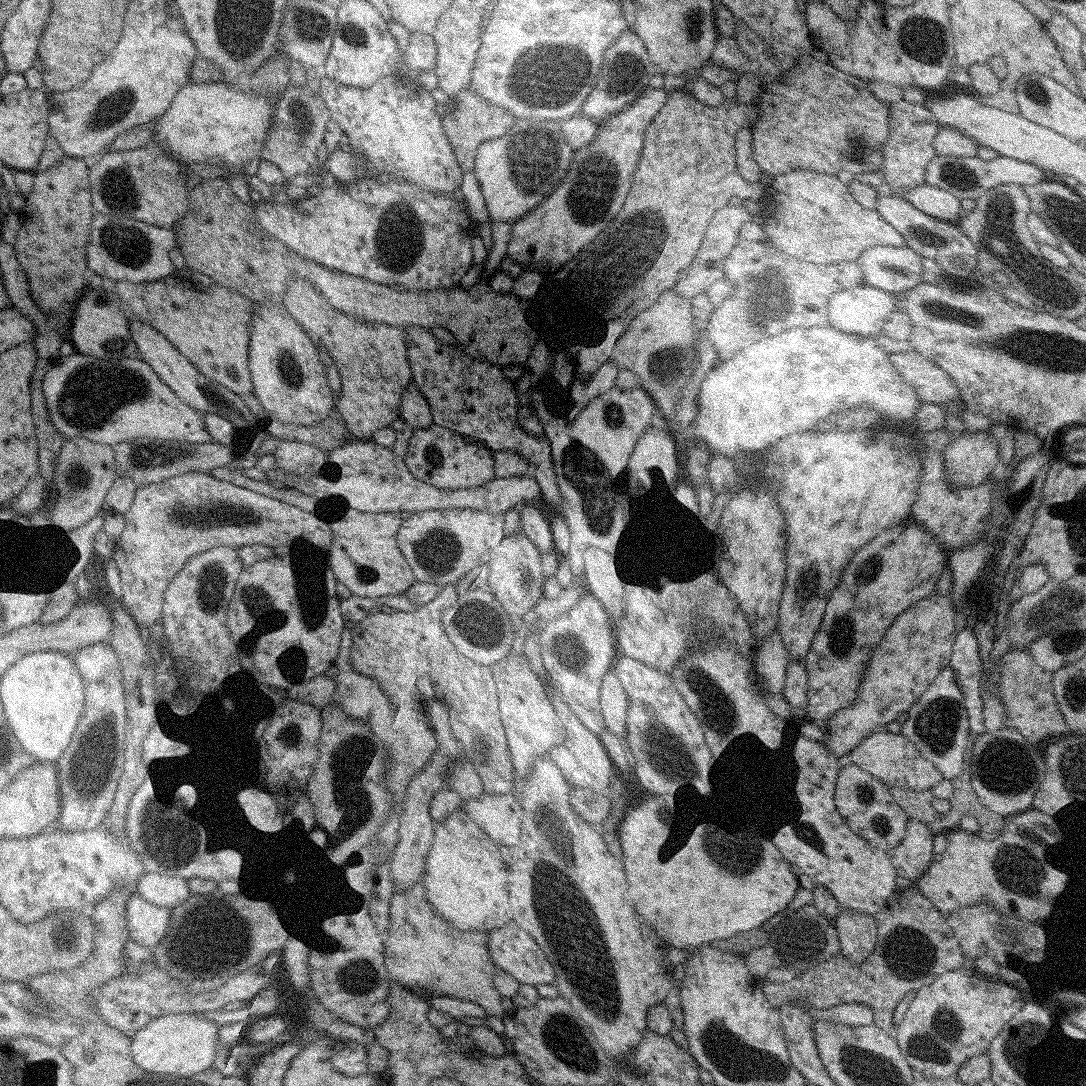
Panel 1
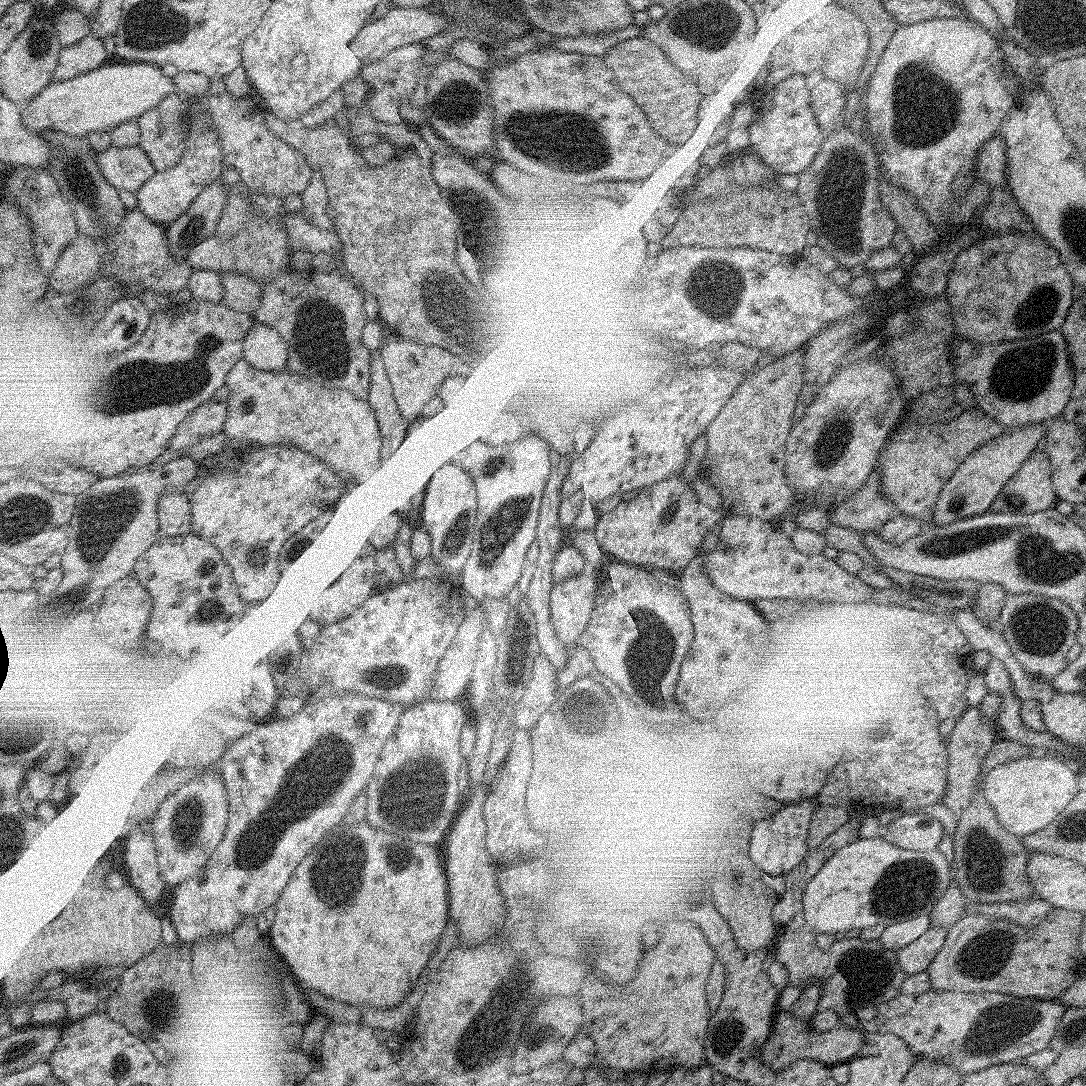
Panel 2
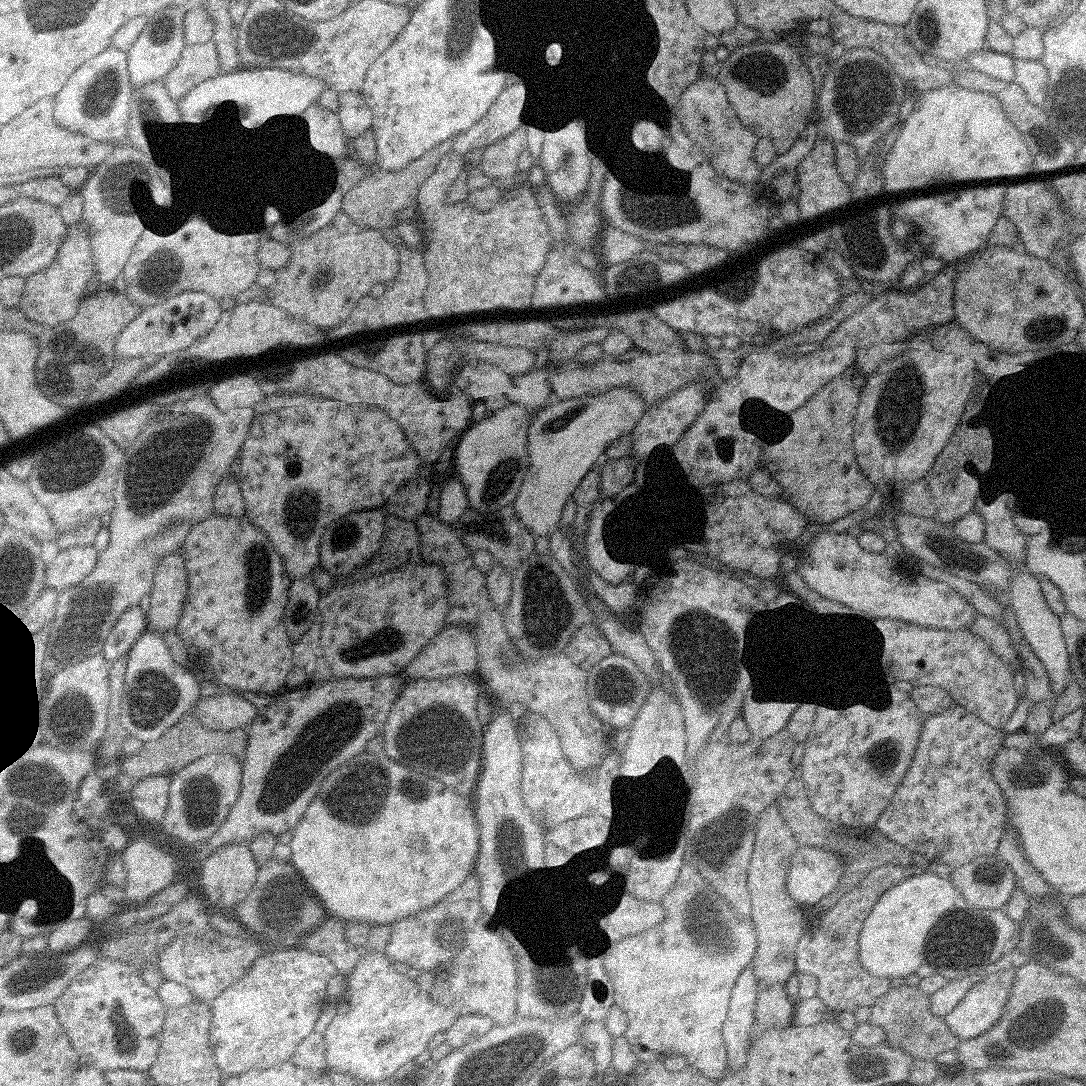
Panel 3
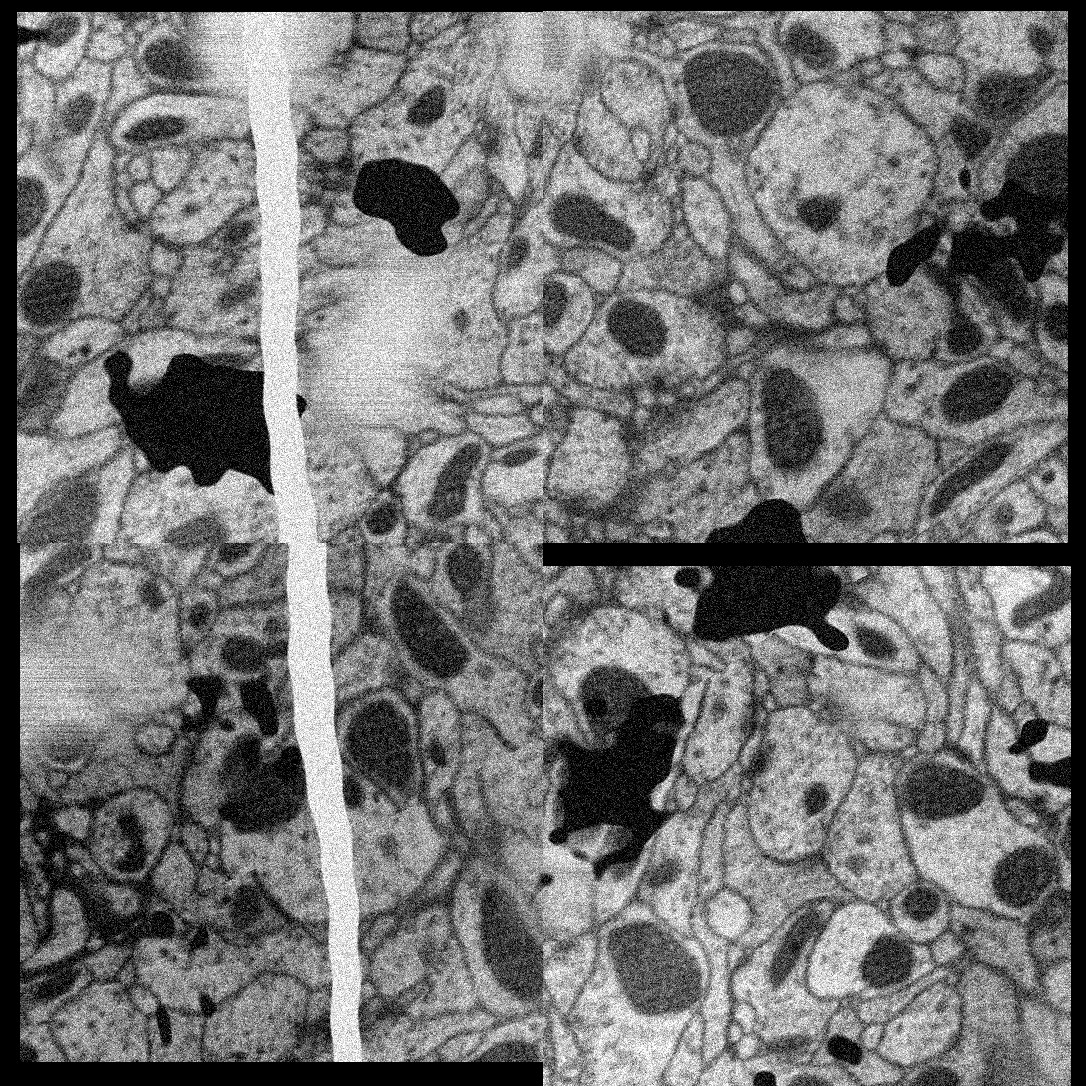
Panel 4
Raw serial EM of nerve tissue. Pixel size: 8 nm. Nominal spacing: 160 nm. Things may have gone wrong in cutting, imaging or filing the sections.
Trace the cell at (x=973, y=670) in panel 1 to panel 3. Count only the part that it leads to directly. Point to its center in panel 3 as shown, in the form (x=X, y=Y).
(x=134, y=624)

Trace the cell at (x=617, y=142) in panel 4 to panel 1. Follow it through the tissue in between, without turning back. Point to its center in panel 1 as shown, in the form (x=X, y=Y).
(x=456, y=32)

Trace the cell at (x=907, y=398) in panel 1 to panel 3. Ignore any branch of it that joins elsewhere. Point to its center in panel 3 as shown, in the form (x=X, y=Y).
(x=432, y=415)

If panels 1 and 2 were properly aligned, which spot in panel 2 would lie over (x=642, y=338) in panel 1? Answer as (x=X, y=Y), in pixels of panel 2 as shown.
(x=419, y=374)

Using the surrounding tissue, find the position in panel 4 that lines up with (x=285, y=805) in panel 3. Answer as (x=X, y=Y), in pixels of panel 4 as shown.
(x=212, y=830)

